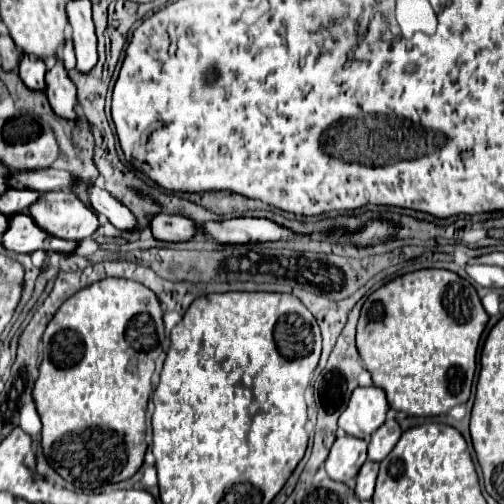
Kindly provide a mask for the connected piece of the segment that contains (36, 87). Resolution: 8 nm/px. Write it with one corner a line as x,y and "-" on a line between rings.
22,59
20,63
20,79
30,91
46,91
46,65
40,59

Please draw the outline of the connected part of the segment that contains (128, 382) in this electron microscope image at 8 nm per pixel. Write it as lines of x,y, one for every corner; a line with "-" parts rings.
108,277
84,287
56,311
42,347
44,359
34,387
48,463
68,483
98,489
130,479
144,463
146,405
156,359
162,353
160,301
148,287

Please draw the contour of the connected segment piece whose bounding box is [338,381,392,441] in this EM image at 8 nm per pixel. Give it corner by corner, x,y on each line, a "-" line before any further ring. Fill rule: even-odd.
376,385
370,387
356,387
346,411
338,419
338,427
344,429
348,435
358,437
358,439
370,439
372,435
384,421
390,407
388,397
382,389

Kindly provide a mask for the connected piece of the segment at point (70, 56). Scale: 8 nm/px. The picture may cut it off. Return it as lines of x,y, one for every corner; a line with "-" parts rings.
68,31
68,43
62,47
60,51
60,57
62,57
62,63
64,63
64,69
70,71
74,69
74,63
76,63
76,57
74,57
74,51
72,51
72,41
70,41
70,31

